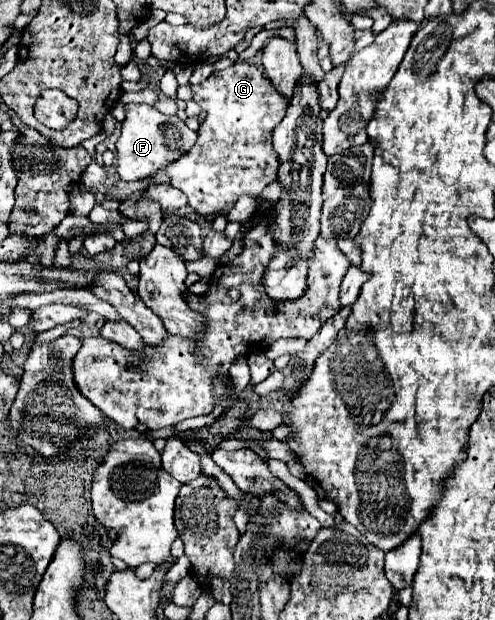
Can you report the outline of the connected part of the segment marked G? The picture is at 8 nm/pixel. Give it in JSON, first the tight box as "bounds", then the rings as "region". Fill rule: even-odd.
{"bounds":[160,61,290,217],"region":[[[238,61],[224,71],[214,71],[204,83],[192,85],[192,93],[192,99],[206,113],[206,119],[198,129],[194,149],[182,155],[182,159],[168,163],[160,173],[166,173],[170,177],[170,185],[178,187],[188,197],[188,205],[202,217],[216,217],[220,213],[228,213],[242,193],[250,193],[258,201],[262,189],[278,177],[278,155],[274,155],[270,135],[274,127],[282,121],[290,99],[286,99],[270,83],[270,79],[262,75],[262,71],[256,65]]]}

